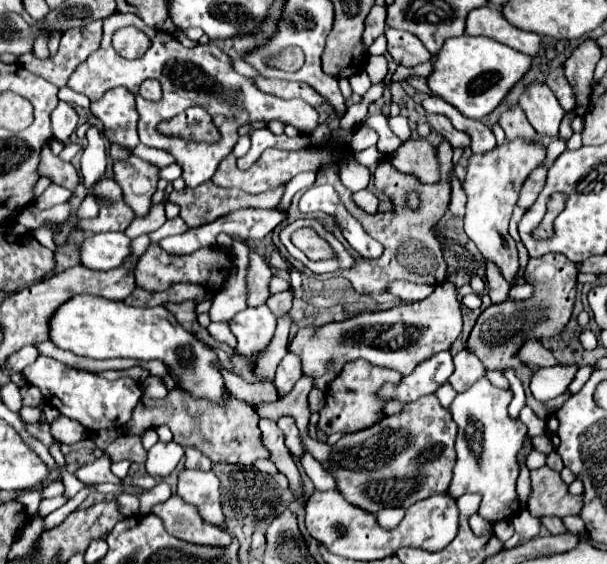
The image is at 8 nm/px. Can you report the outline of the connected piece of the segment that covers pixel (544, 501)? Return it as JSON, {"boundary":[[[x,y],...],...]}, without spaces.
{"boundary":[[[540,467],[532,471],[532,493],[528,499],[528,511],[536,517],[554,515],[580,515],[584,507],[582,495],[570,495],[568,485],[562,481],[560,473],[550,467]]]}

